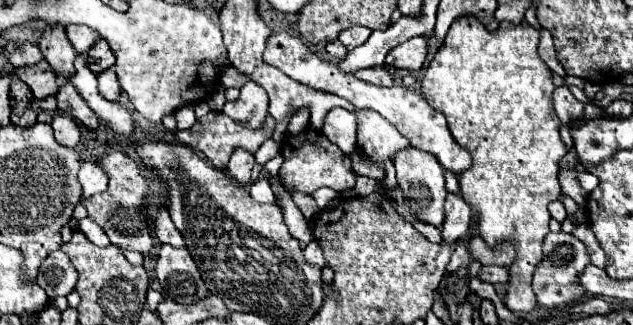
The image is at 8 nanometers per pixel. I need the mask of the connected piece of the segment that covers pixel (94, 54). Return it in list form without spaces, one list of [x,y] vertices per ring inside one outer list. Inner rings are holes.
[[[99,39],[95,41],[95,45],[89,49],[89,57],[99,65],[99,69],[107,69],[115,63],[115,57],[113,57],[113,51],[111,47],[107,45],[105,39]]]

